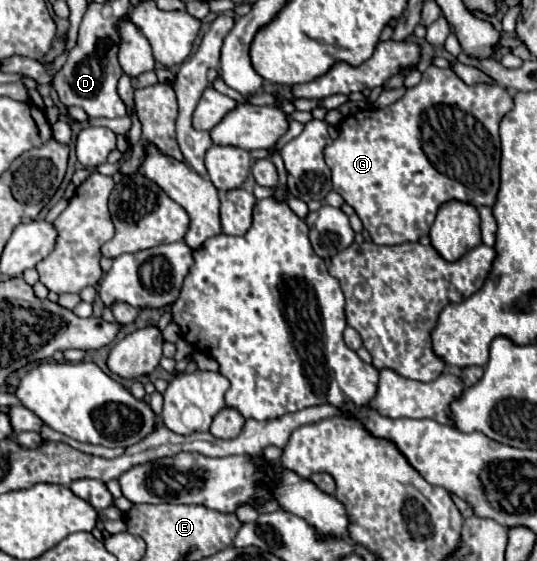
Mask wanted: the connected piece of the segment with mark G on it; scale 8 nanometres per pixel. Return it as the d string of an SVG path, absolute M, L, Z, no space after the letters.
M431 65L425 73L419 85L411 87L405 91L405 95L395 101L393 105L385 107L385 109L361 109L355 115L349 115L343 123L341 123L341 131L339 137L325 149L325 161L333 173L333 189L345 199L345 203L349 203L355 213L359 215L359 219L363 221L363 227L369 231L371 241L377 245L401 245L407 241L419 241L419 237L429 235L429 229L437 217L437 211L443 203L447 201L461 201L461 203L469 203L479 207L493 207L497 201L497 193L499 193L499 163L501 163L501 141L499 141L499 121L505 113L509 113L513 109L513 97L509 95L509 91L497 83L479 83L479 85L467 85L463 83L451 69L439 69L435 65Z

